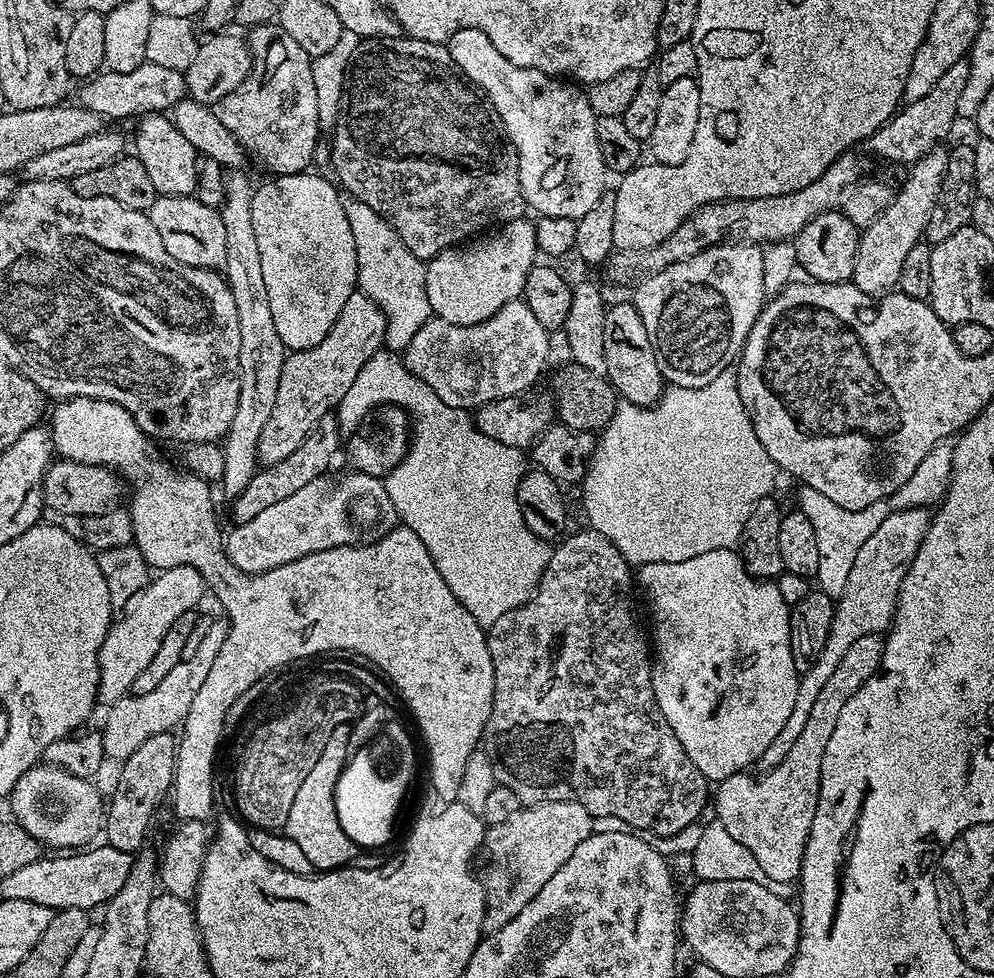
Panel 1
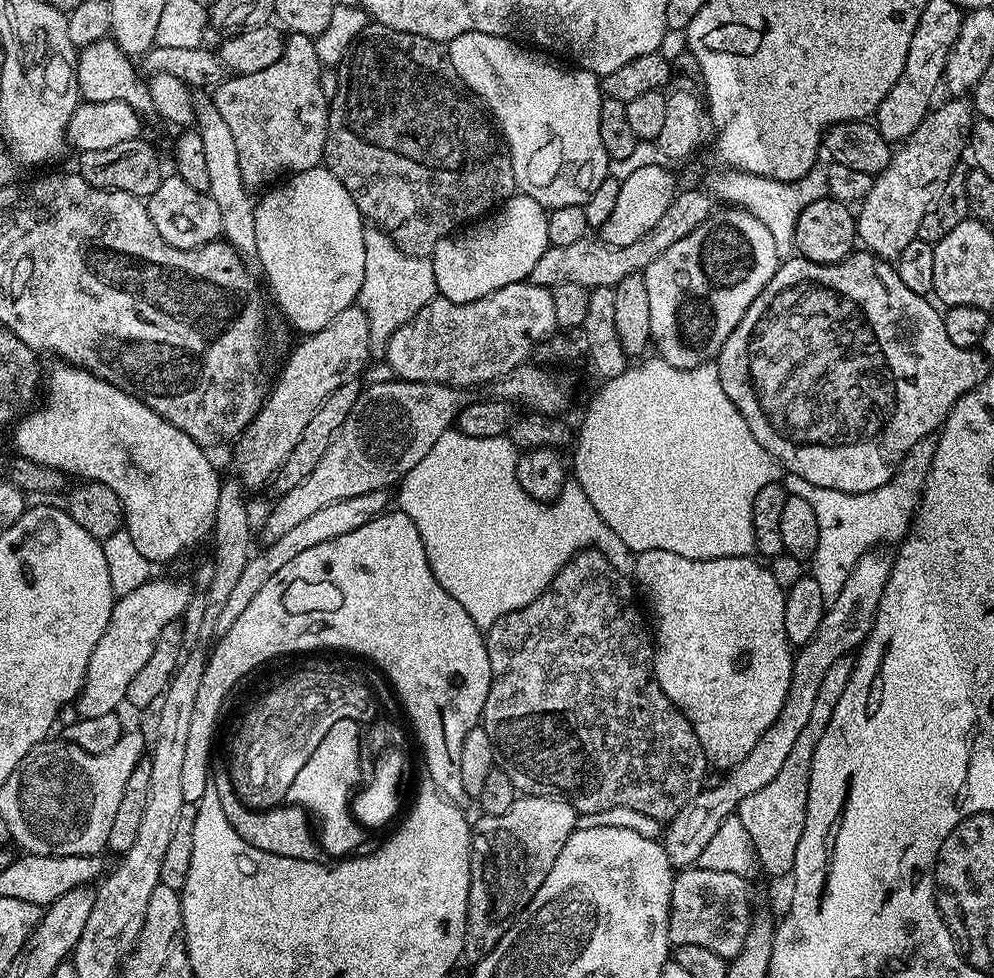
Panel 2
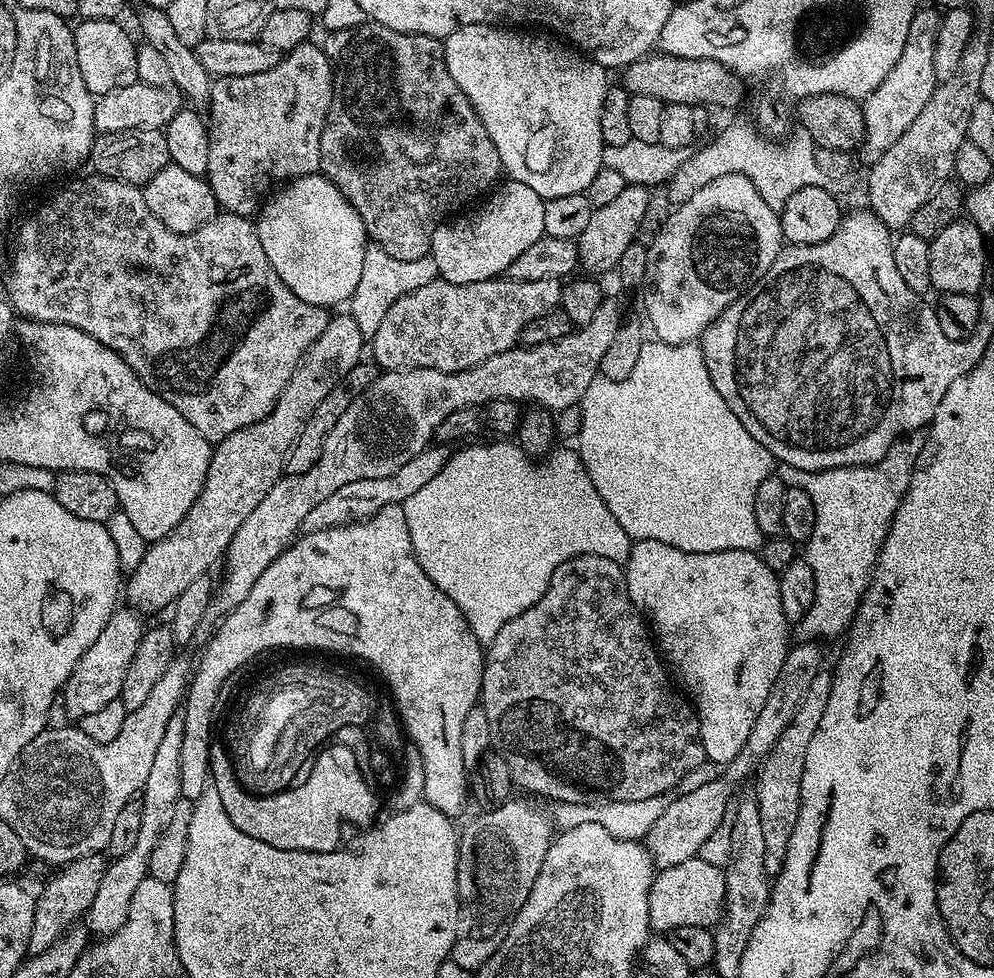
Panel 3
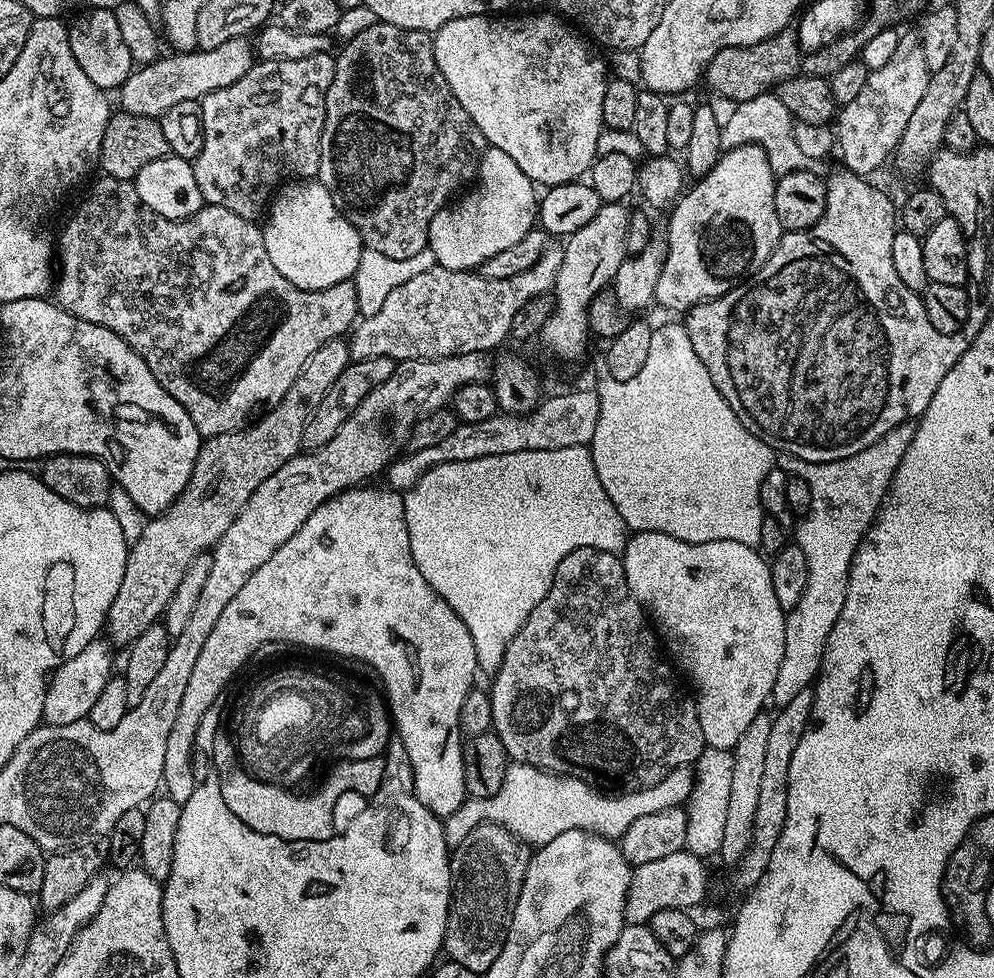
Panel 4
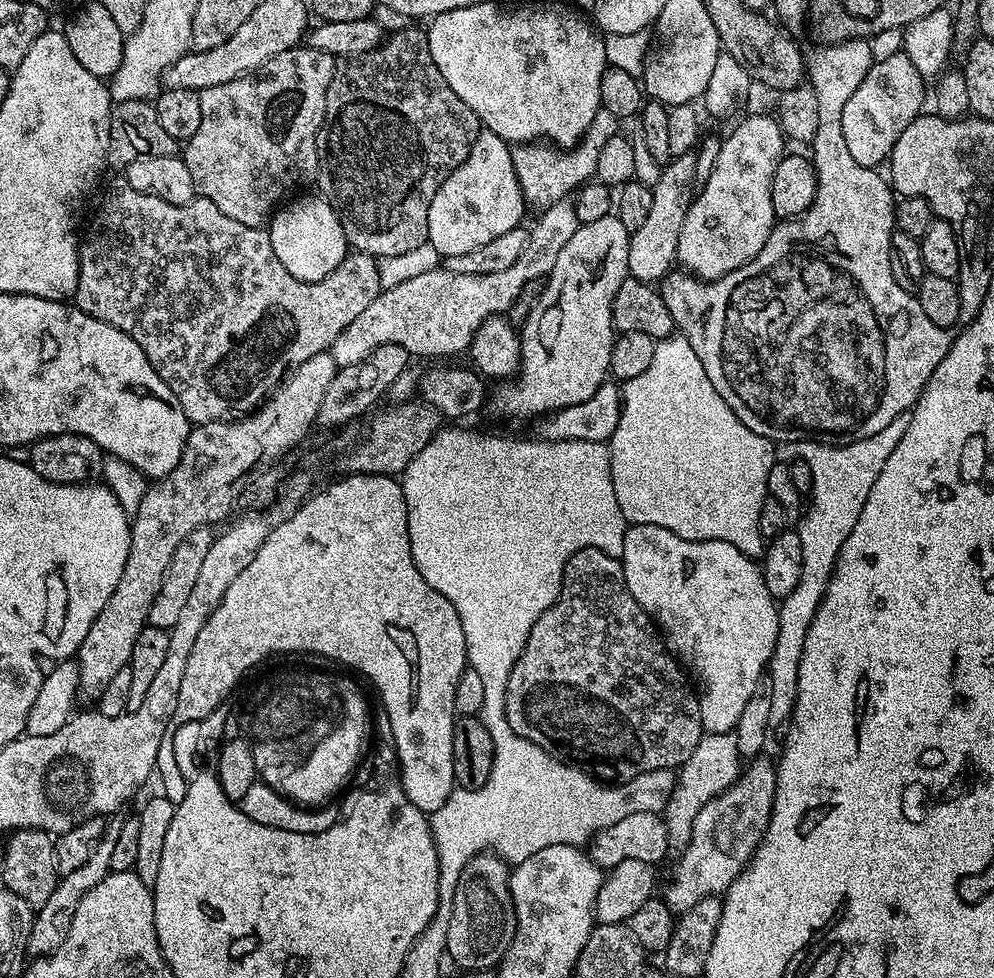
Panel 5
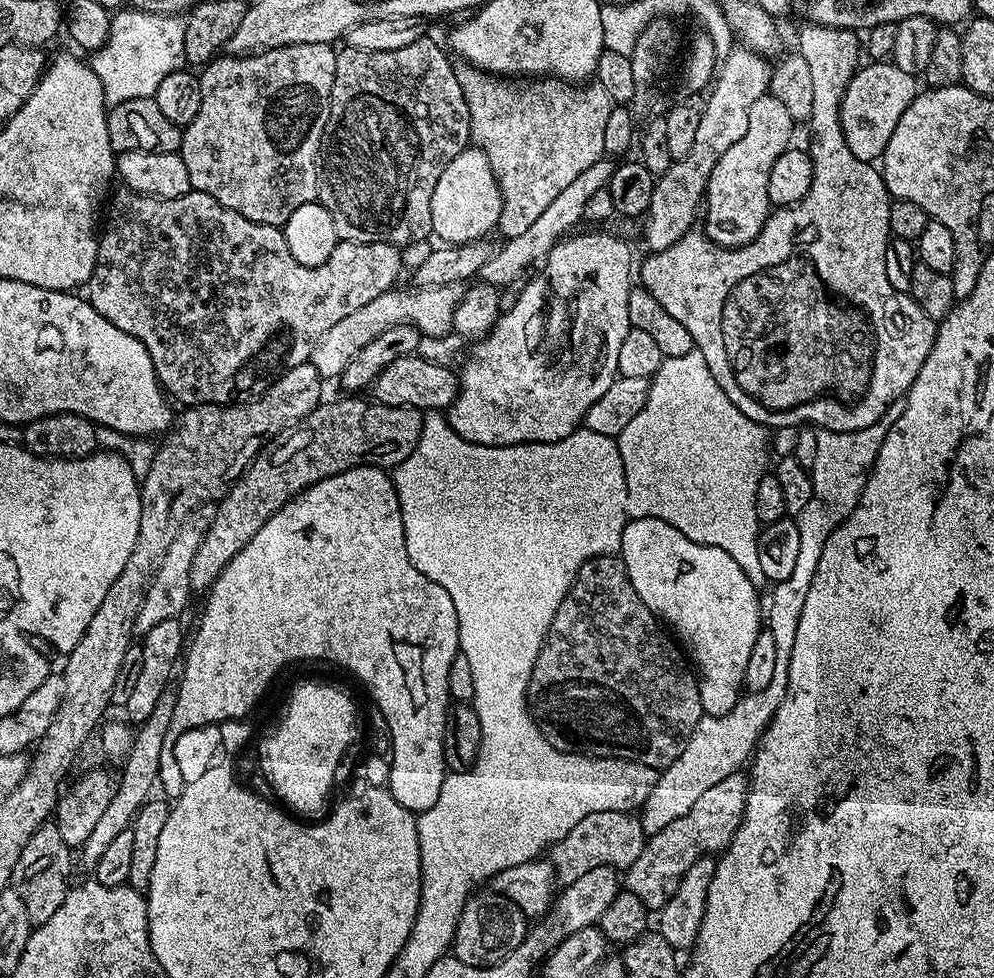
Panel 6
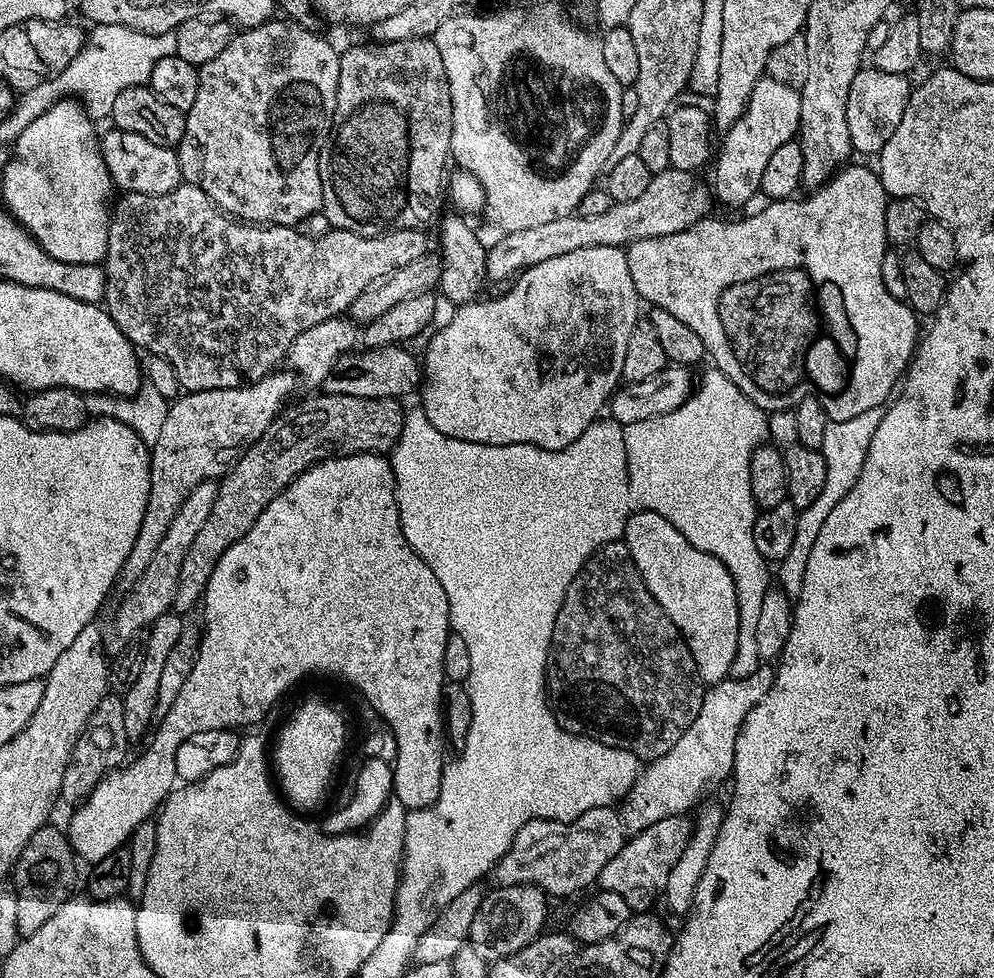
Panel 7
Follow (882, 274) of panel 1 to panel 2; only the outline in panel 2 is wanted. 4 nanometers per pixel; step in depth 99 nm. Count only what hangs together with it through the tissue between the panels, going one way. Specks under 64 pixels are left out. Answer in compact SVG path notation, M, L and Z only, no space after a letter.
M948 98L945 101L945 104L937 103L929 110L924 116L924 121L893 151L892 161L874 176L870 190L864 199L859 201L858 211L855 213L859 243L882 260L895 261L896 257L902 254L902 250L906 250L906 246L910 246L910 242L916 239L918 222L922 222L926 210L930 210L938 194L942 194L942 186L946 186L953 172L957 171L959 164L956 163L959 162L960 155L963 152L965 155L966 137L974 123L973 101L968 98Z

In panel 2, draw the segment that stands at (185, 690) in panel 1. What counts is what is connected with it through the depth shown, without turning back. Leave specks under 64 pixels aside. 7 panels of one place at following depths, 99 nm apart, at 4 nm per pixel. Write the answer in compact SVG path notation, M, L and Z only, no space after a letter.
M385 489L378 491L368 491L366 494L355 495L354 498L346 498L342 501L331 503L330 506L324 506L310 517L304 518L302 522L298 522L289 533L282 534L281 538L269 541L262 552L257 551L252 557L249 557L245 570L238 578L237 585L234 586L233 593L230 594L227 602L222 606L222 613L218 614L218 620L215 623L217 635L223 635L230 630L231 626L237 622L239 615L250 606L251 599L262 586L266 584L287 562L297 554L302 554L312 546L318 545L320 542L329 541L330 538L341 537L342 534L350 534L350 530L358 530L358 526L366 526L366 522L370 522L373 518L380 515L389 507L389 493Z

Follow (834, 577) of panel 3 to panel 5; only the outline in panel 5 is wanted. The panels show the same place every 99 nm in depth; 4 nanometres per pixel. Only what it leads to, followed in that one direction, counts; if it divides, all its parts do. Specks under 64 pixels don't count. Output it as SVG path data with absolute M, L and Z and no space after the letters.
M911 411L898 414L894 422L890 422L883 430L878 430L878 434L870 434L870 438L862 438L858 442L849 444L833 444L831 442L821 442L816 438L807 440L782 440L776 444L776 459L780 462L791 462L793 460L804 460L810 466L810 471L814 473L814 486L810 493L810 503L806 511L798 521L798 531L802 538L802 574L798 578L798 586L786 594L784 600L779 601L778 607L778 642L772 655L772 661L768 663L766 673L767 683L772 683L772 688L768 692L770 698L770 725L778 726L789 719L794 710L794 702L798 694L798 662L802 662L802 646L806 646L806 630L810 630L810 622L814 622L814 614L826 594L826 586L832 577L832 571L836 569L836 559L842 550L842 542L854 530L854 522L858 522L858 514L862 514L862 506L866 506L866 498L870 498L870 490L874 490L874 481L878 479L878 474L882 474L882 466L886 466L886 458L898 446L902 434L906 434L906 426L910 426Z

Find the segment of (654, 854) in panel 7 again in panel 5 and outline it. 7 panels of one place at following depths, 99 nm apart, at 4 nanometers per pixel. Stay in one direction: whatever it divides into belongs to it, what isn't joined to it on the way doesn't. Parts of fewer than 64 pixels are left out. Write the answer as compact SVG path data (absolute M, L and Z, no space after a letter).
M761 754L751 759L752 764L743 769L739 780L736 780L723 792L718 794L694 820L694 830L690 842L679 853L680 861L672 868L672 881L662 888L662 899L679 914L690 910L707 896L720 896L738 878L738 874L748 866L757 846L768 829L770 814L776 797L777 761Z

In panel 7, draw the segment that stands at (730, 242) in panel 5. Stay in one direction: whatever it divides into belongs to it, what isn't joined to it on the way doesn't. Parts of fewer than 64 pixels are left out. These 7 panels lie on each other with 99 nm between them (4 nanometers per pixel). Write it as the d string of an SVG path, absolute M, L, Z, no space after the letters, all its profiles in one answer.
M763 75L754 86L748 99L746 110L734 126L724 133L724 141L719 141L718 151L714 156L716 162L716 188L714 196L730 207L744 204L752 195L760 192L762 170L766 170L769 159L786 142L797 139L800 130L800 93L786 82L780 82L770 75Z

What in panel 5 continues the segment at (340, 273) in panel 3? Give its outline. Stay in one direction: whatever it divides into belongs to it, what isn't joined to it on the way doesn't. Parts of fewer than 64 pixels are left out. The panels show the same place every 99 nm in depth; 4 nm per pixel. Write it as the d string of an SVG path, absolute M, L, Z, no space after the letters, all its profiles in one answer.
M316 196L293 199L292 205L289 203L277 208L266 228L274 246L274 254L278 254L278 262L282 262L282 266L286 266L286 270L290 270L290 274L294 274L294 278L302 282L318 282L326 278L326 274L335 270L350 251L338 214L327 200Z

